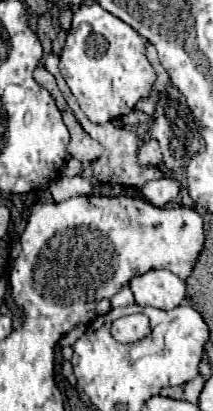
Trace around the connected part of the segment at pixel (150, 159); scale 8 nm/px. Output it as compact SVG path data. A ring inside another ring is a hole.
M155 138L147 140L141 148L139 148L139 162L143 166L161 166L163 158L161 158L161 148L159 142Z

